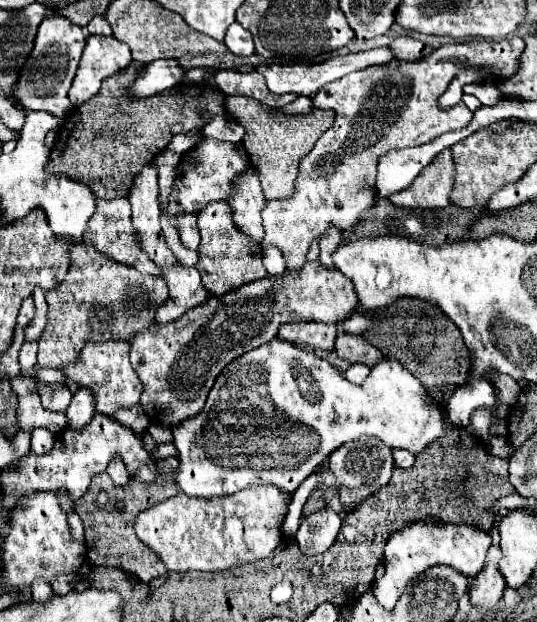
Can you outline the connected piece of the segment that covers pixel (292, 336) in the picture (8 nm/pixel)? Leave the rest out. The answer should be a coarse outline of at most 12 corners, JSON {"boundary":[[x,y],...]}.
{"boundary":[[295,321],[279,337],[321,351],[333,351],[337,325]]}

